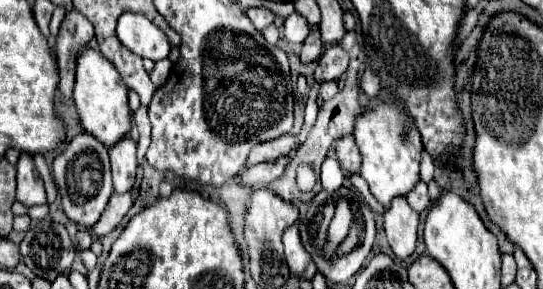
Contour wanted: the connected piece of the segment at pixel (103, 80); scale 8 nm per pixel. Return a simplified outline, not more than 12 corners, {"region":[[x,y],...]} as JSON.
{"region":[[99,50],[79,52],[85,132],[107,148],[131,130],[129,90]]}

